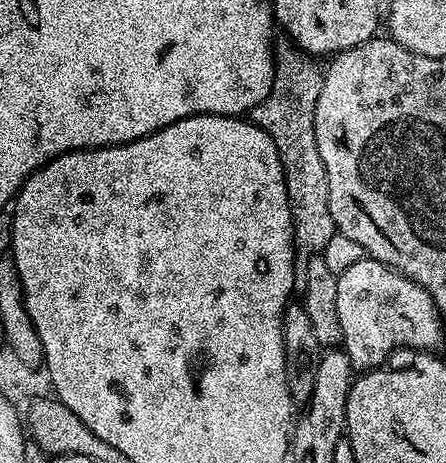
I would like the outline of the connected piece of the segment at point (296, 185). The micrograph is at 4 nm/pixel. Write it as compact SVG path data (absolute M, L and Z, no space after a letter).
M285 34L274 41L275 73L269 94L257 107L251 109L249 119L269 138L273 138L273 146L277 146L277 154L281 158L283 177L287 187L287 197L291 207L291 229L295 231L295 243L304 253L319 254L325 246L329 246L329 238L336 234L333 214L329 214L329 182L325 174L325 162L321 162L321 154L317 150L317 134L315 133L315 111L317 98L321 94L324 69L318 68L316 61L306 55Z

